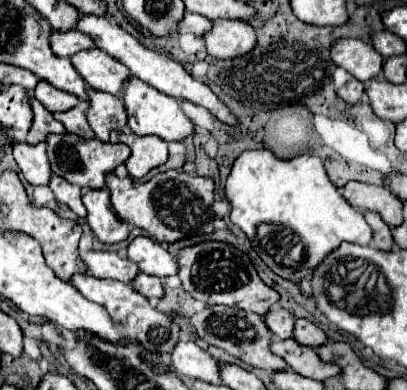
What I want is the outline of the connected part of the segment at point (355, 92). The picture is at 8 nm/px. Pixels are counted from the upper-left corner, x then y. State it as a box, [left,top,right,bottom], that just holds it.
[337,78,365,104]

